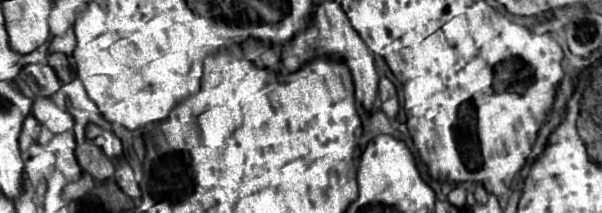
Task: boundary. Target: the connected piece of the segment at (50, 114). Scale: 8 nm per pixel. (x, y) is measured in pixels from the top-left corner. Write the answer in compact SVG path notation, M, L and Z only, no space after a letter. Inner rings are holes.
M40 96L36 98L34 106L32 106L32 114L36 116L36 120L46 126L48 130L52 130L54 134L60 134L60 132L66 132L74 126L74 118L66 112L66 110L60 110L52 98L48 96Z

